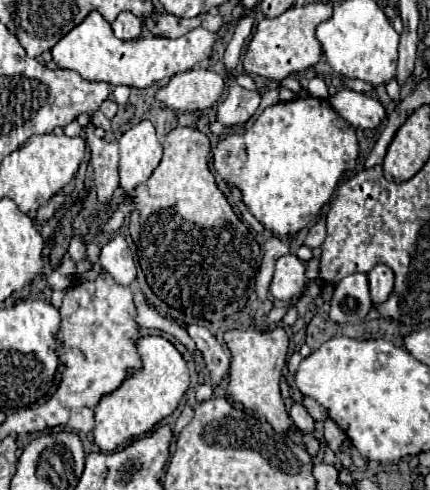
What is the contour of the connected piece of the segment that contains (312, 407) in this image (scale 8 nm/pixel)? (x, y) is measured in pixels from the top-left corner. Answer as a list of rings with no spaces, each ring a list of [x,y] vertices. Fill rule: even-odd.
[[[303,397],[303,405],[305,405],[305,409],[309,411],[309,415],[315,419],[315,421],[325,421],[329,415],[325,413],[325,407],[321,407],[317,401],[313,401],[311,397]]]

